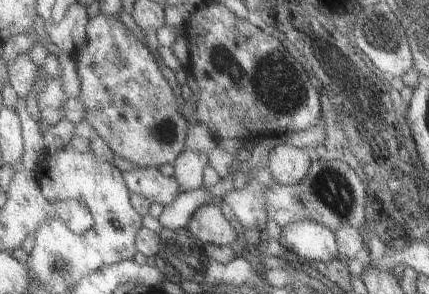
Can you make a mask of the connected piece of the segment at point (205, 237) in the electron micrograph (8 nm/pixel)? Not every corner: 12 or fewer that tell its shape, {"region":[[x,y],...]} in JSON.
{"region":[[200,205],[185,228],[203,245],[241,240],[220,208]]}

